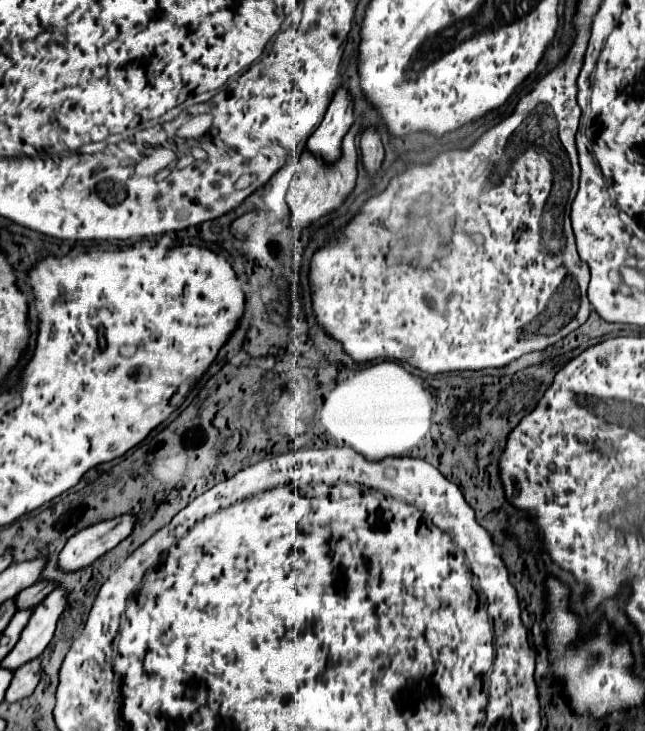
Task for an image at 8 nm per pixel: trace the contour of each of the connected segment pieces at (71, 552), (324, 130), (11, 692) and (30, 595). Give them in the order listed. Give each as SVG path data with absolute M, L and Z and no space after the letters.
M119 515L115 519L95 523L79 531L59 553L59 567L63 571L77 571L91 565L95 559L111 551L125 537L129 537L135 523L135 515Z
M339 89L315 133L307 141L307 151L323 163L335 163L341 157L343 135L353 125L353 103L345 89Z
M33 659L33 661L29 661L29 663L25 663L25 665L21 665L19 669L13 671L13 681L7 689L5 701L9 701L9 703L21 701L35 691L39 677L41 677L39 675L39 663L41 663L39 659Z
M41 579L41 581L33 583L31 587L23 589L23 591L15 597L15 603L17 603L19 609L33 609L33 607L37 607L55 587L57 587L55 581Z

